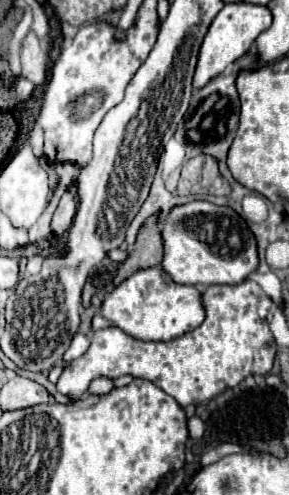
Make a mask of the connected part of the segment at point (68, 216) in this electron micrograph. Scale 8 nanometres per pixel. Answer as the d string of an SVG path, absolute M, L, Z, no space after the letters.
M71 188L61 196L59 206L57 206L55 214L53 214L53 220L51 220L53 234L63 238L69 232L69 226L73 224L75 214L77 214L77 192Z

